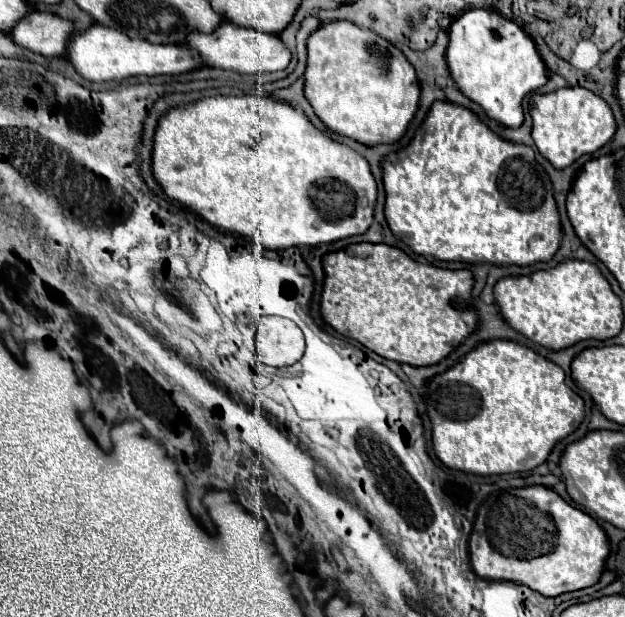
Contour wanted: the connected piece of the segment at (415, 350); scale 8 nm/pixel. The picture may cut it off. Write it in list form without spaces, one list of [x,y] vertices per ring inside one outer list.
[[[354,243],[346,249],[328,253],[322,257],[324,289],[320,301],[320,315],[324,321],[348,339],[356,339],[366,349],[380,357],[410,363],[410,365],[434,365],[442,361],[454,347],[468,337],[478,323],[476,309],[470,305],[472,273],[466,269],[440,269],[434,265],[422,265],[412,261],[404,251],[390,245]]]

